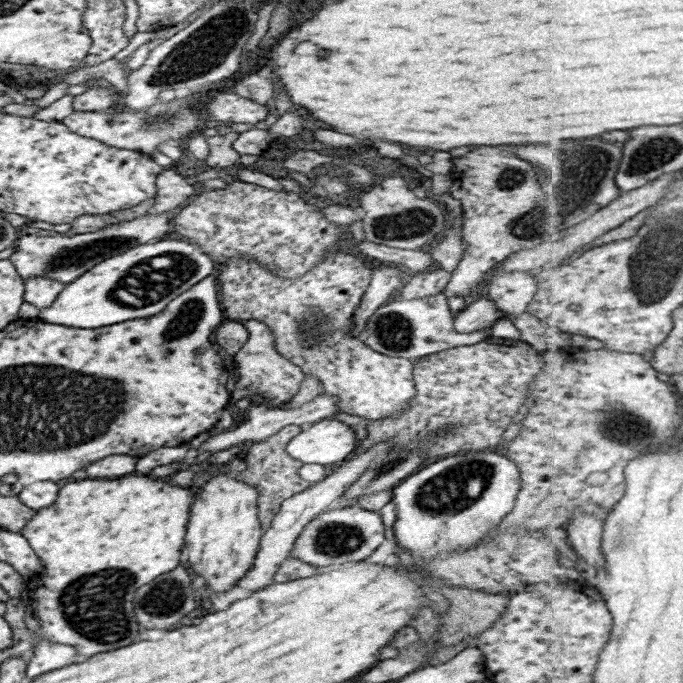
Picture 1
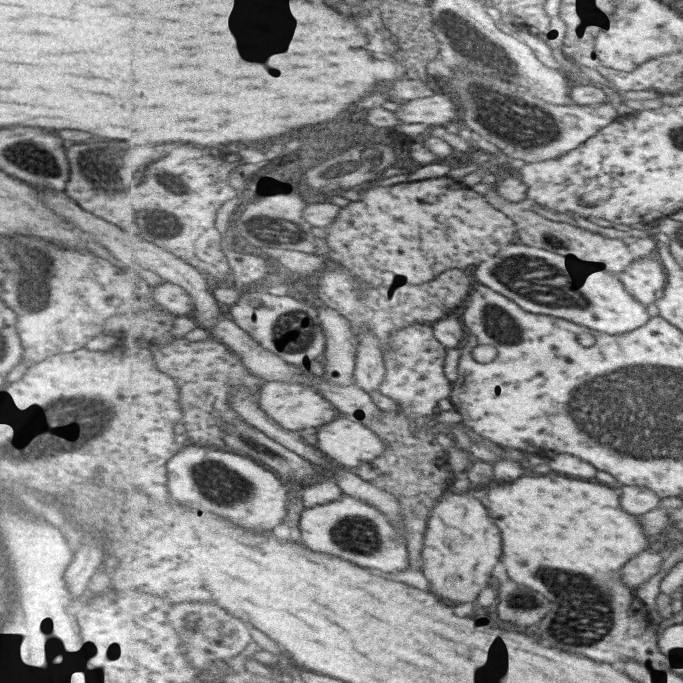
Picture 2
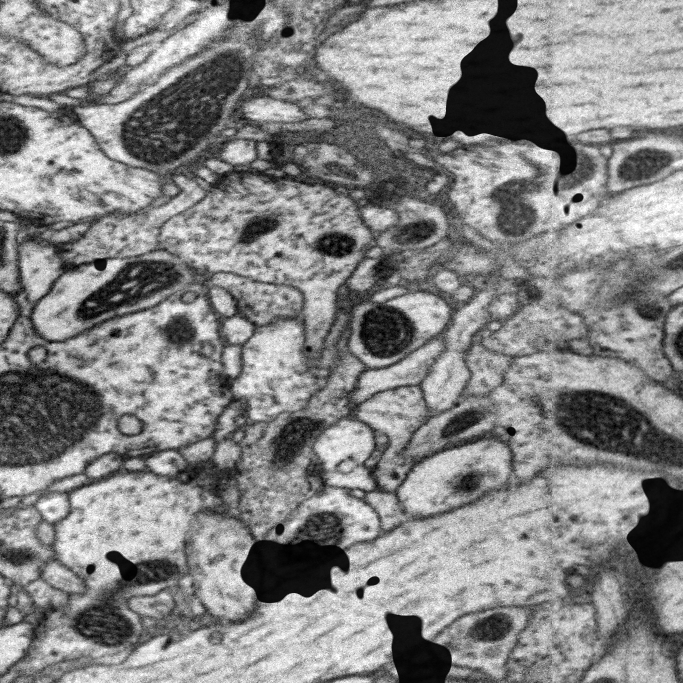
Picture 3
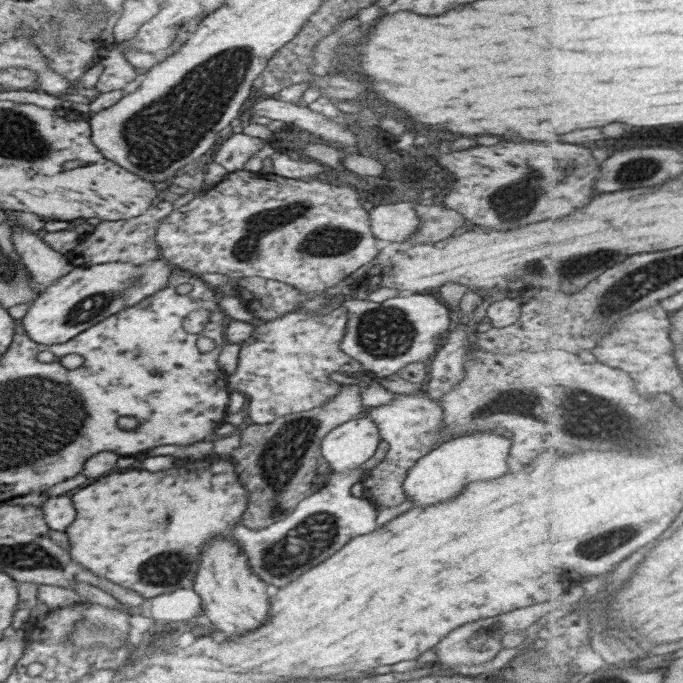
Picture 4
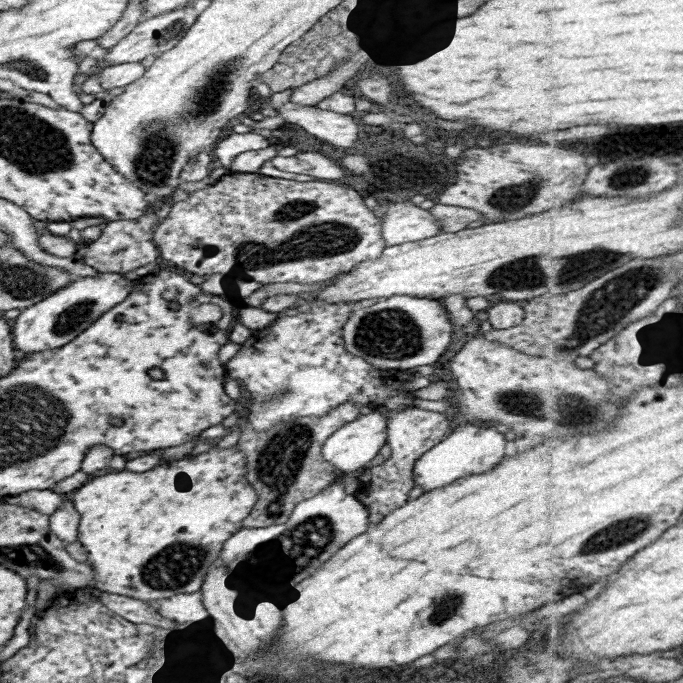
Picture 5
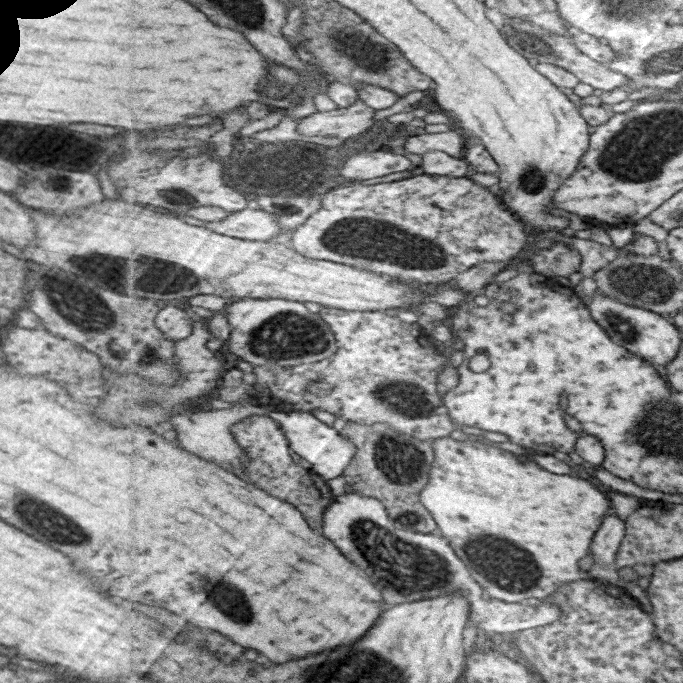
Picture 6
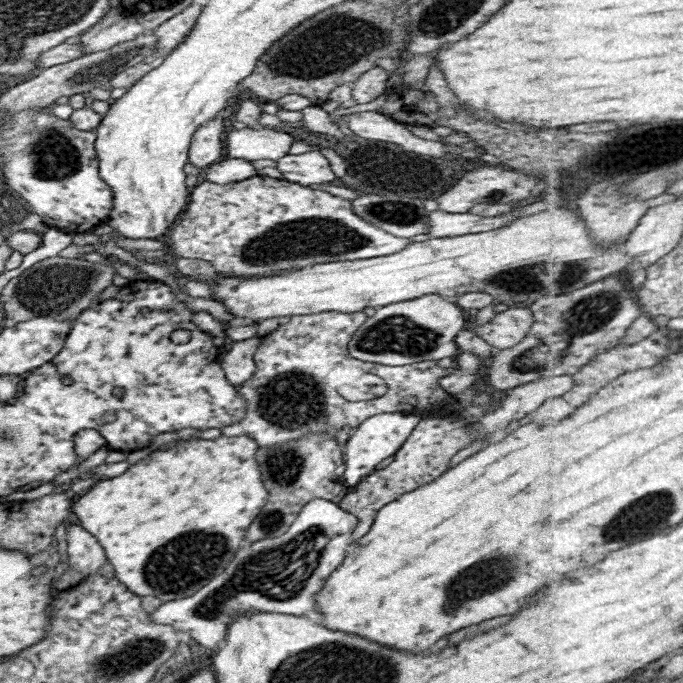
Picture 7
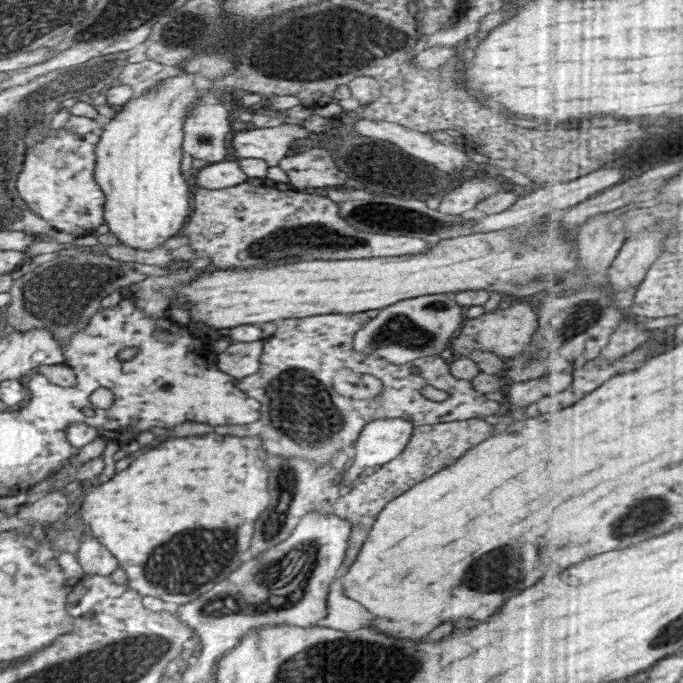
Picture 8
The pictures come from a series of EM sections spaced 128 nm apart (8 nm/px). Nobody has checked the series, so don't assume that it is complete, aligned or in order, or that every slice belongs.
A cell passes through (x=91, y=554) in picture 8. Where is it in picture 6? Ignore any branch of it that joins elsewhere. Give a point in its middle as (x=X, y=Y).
(x=607, y=540)

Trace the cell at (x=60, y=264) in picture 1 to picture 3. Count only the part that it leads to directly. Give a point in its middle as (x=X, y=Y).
(x=108, y=238)

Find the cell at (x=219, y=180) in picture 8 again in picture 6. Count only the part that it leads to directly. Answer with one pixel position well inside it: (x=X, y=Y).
(x=439, y=164)

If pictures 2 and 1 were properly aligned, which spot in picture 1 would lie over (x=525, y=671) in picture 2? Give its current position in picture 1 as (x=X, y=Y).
(x=157, y=671)

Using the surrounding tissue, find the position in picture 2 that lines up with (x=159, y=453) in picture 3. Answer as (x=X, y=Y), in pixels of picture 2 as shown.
(x=523, y=453)

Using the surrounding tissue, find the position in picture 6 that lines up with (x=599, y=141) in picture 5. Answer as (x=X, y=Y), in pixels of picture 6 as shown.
(x=83, y=141)

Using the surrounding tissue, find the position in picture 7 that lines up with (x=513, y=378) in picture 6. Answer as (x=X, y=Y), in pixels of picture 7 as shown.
(x=169, y=378)

